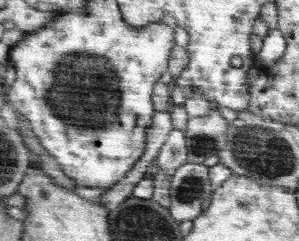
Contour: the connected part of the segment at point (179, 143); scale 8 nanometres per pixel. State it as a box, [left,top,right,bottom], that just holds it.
[155,129,188,178]

